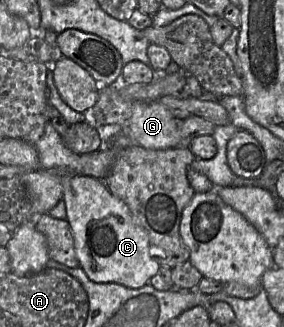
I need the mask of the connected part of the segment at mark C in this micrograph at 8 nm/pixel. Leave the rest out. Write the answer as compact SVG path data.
M65 176L62 201L80 268L91 281L117 283L131 289L149 284L161 264L150 255L148 234L134 219L128 206L115 197L105 183L91 176Z

